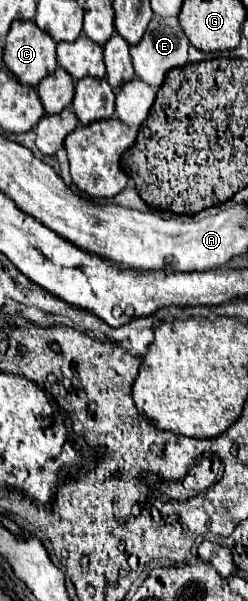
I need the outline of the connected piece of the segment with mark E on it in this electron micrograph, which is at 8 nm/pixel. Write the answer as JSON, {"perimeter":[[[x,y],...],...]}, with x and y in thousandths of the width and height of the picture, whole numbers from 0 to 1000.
{"perimeter":[[[617,27],[617,33],[601,37],[593,53],[577,57],[569,70],[528,77],[528,97],[536,97],[536,110],[544,110],[544,123],[593,136],[609,146],[641,146],[665,133],[665,123],[690,113],[714,110],[746,110],[754,103],[754,80],[762,80],[762,67],[738,57],[714,30],[649,30],[649,27]]]}

